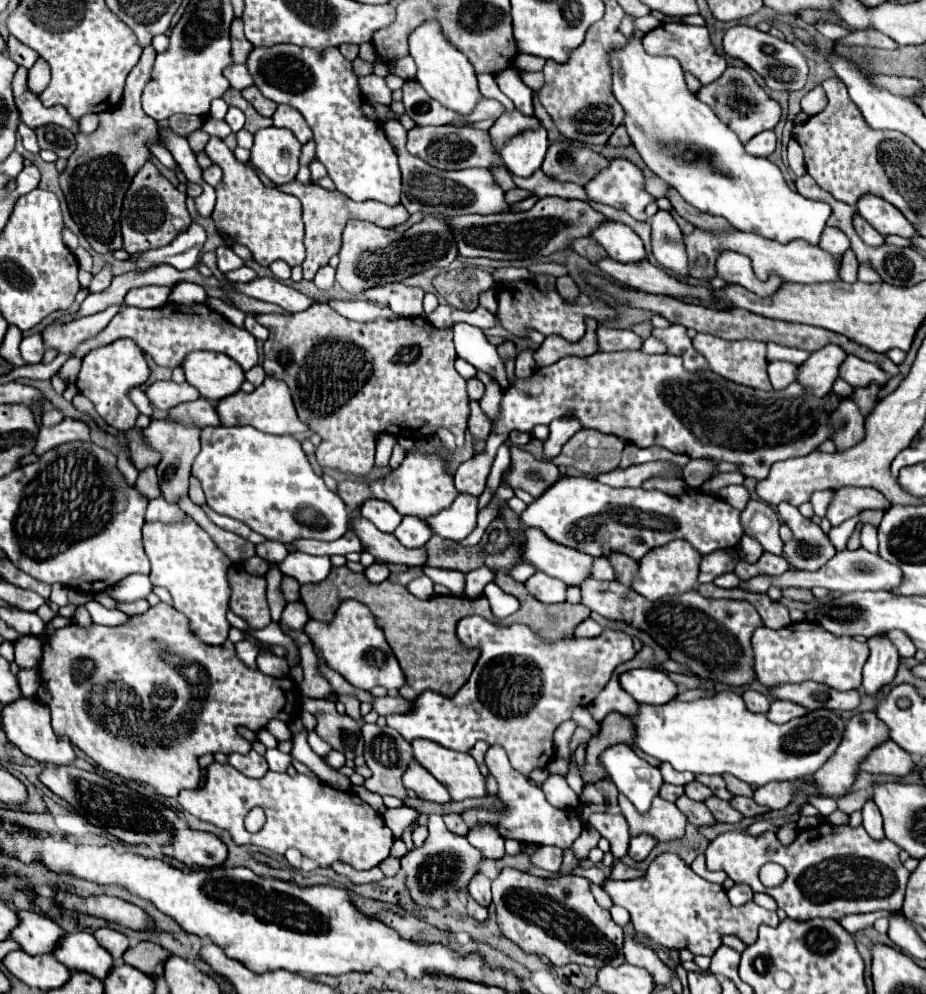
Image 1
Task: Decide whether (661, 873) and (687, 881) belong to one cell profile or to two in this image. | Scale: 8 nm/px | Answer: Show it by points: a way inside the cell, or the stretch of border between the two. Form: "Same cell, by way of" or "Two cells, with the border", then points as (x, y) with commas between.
Same cell, by way of (661, 881), (676, 884)

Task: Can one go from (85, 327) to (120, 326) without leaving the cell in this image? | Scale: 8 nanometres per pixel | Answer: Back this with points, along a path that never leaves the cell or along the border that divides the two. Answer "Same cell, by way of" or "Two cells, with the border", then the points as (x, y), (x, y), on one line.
Two cells, with the border (69, 356), (71, 353), (74, 353), (80, 342), (102, 333), (102, 330), (114, 319), (114, 316), (118, 315), (119, 311), (122, 311), (126, 306)

